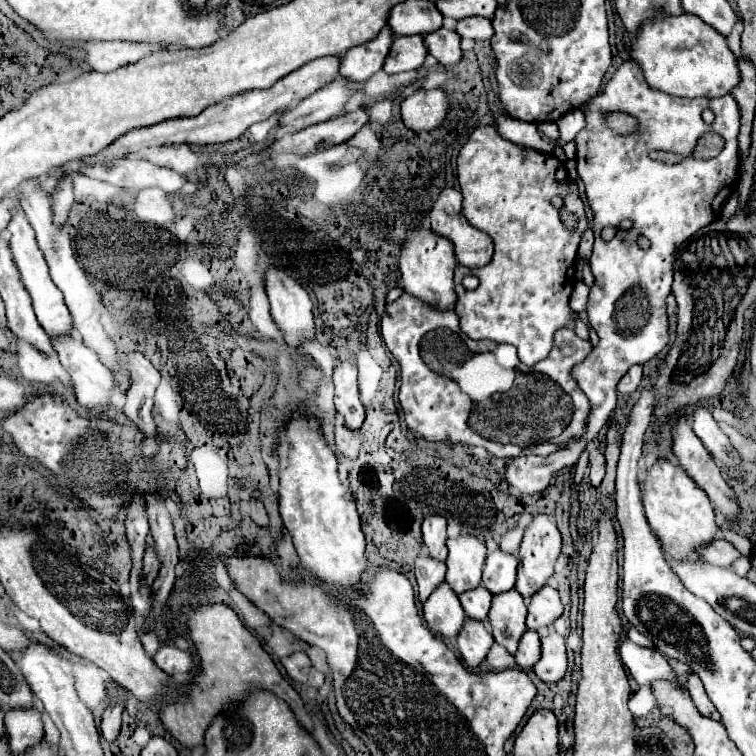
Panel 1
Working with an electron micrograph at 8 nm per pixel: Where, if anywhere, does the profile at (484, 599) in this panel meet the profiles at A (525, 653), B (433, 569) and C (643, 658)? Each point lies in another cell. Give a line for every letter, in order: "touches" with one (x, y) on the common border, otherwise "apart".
A: apart
B: apart
C: apart

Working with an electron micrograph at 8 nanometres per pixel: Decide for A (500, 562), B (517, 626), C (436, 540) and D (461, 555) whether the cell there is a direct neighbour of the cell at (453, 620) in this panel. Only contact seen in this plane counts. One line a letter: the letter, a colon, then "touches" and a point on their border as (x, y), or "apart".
A: apart
B: apart
C: apart
D: touches (451, 587)

